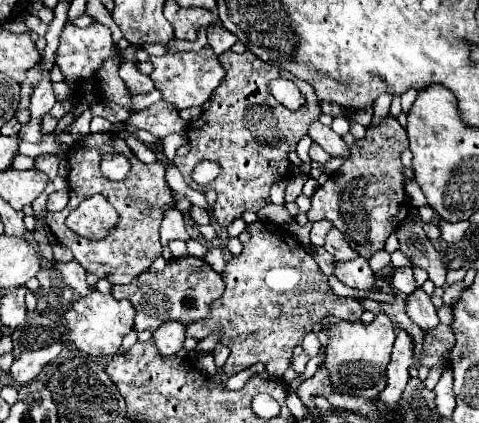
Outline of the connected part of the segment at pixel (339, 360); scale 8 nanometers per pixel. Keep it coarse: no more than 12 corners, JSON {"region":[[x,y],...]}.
{"region":[[329,316],[325,366],[343,392],[375,398],[395,328]]}

